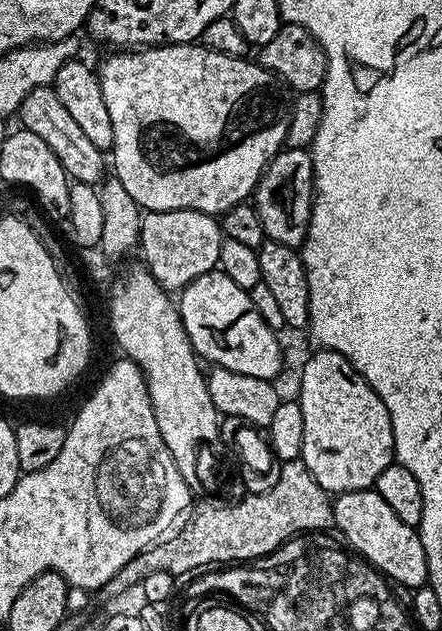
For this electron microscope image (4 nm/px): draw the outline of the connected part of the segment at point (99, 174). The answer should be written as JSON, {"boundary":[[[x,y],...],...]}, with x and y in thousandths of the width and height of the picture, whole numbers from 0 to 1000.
{"boundary":[[[124,136],[88,138],[68,147],[50,160],[41,177],[43,200],[52,206],[77,211],[77,217],[95,217],[104,230],[113,230],[113,242],[131,249],[131,255],[145,265],[156,285],[176,290],[224,292],[238,282],[240,246],[195,219],[195,211],[170,195],[167,185],[140,168],[140,160],[131,160],[131,147]]]}

